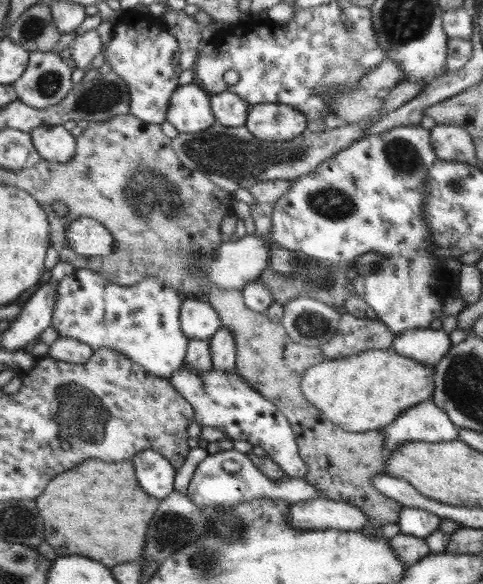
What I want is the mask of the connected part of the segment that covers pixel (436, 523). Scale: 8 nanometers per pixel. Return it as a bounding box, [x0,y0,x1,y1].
[397,507,441,539]

